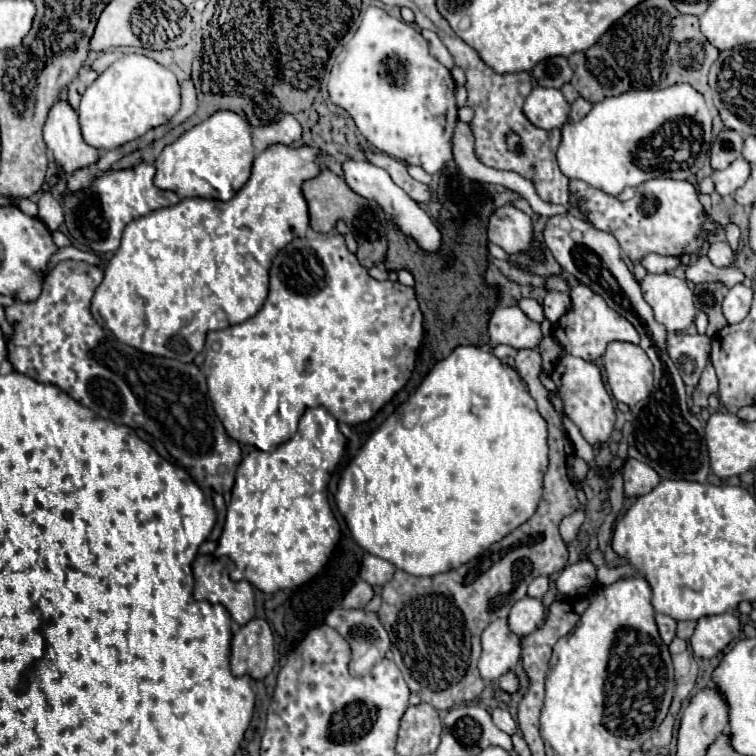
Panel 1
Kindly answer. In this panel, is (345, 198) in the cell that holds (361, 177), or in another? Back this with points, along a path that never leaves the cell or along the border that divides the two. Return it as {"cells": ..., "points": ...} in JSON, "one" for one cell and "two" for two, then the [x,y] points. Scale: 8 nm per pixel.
{"cells":"two","points":[[341,177],[350,190],[363,196],[366,200],[378,203],[388,218]]}

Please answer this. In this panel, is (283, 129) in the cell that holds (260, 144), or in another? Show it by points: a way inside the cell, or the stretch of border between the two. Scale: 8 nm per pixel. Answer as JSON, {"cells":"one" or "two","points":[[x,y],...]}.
{"cells":"one","points":[[273,137]]}

